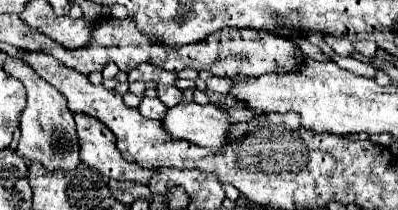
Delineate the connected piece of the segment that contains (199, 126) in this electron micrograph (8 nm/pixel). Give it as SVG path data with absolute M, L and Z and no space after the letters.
M180 101L180 105L170 107L160 121L170 137L186 139L194 145L210 147L214 151L226 145L224 133L232 125L220 107L212 103L200 105L194 101Z

